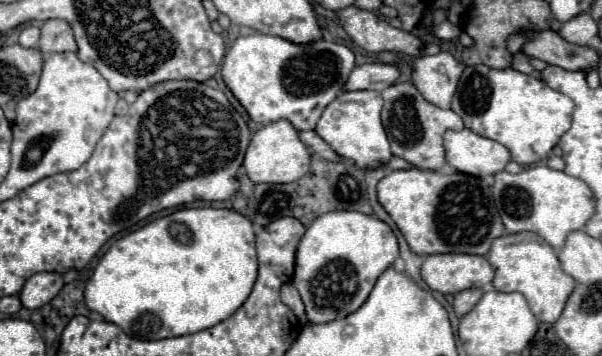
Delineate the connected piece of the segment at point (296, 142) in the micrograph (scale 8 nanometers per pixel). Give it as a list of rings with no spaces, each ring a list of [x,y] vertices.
[[[277,120],[277,122],[271,122],[271,124],[259,128],[253,134],[253,140],[249,142],[245,160],[243,160],[245,172],[251,178],[251,182],[255,182],[255,184],[295,182],[309,172],[309,164],[311,164],[311,150],[299,140],[299,132],[287,120]]]

